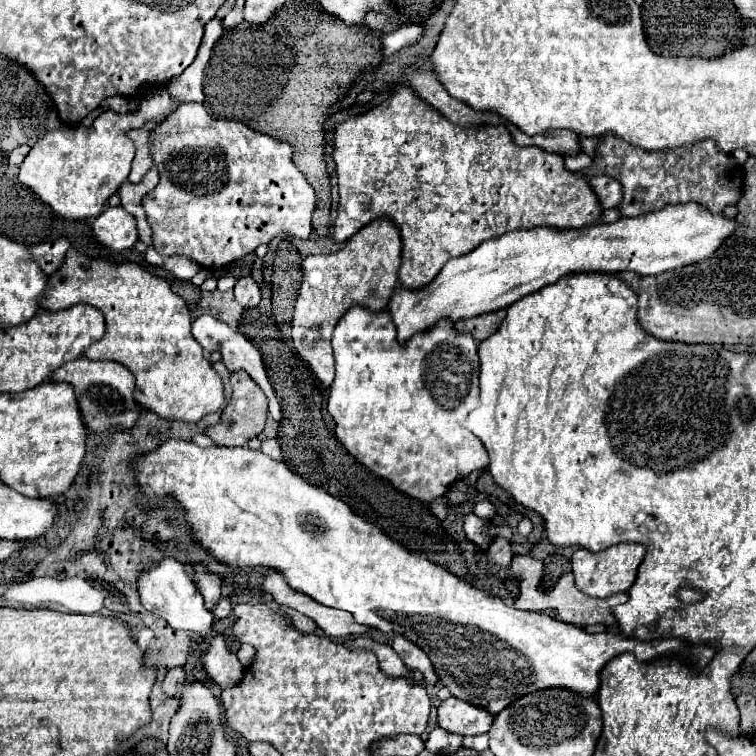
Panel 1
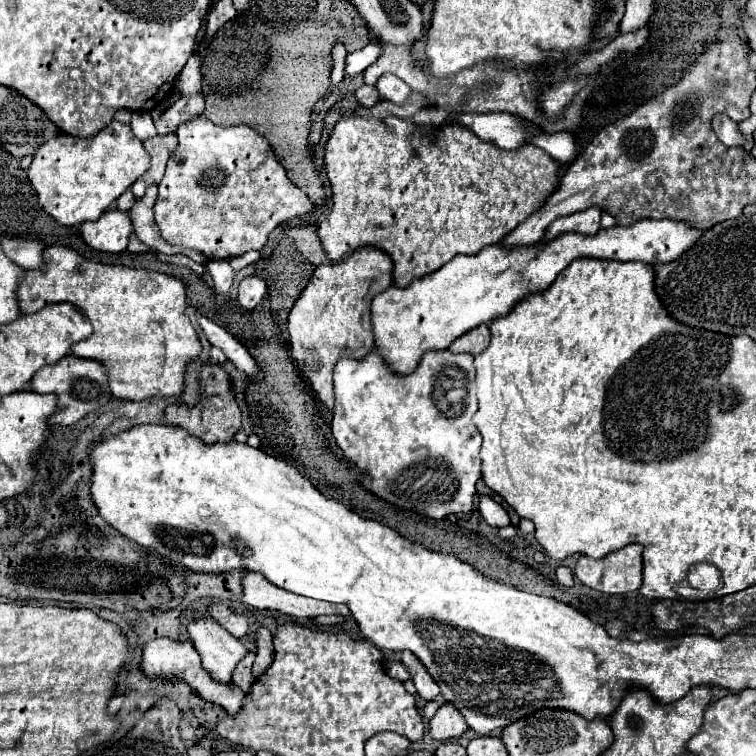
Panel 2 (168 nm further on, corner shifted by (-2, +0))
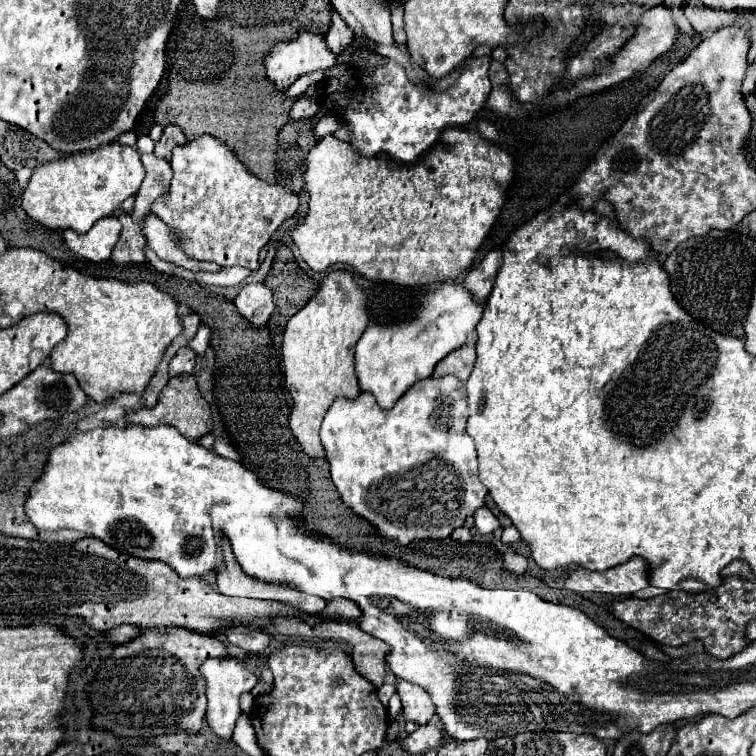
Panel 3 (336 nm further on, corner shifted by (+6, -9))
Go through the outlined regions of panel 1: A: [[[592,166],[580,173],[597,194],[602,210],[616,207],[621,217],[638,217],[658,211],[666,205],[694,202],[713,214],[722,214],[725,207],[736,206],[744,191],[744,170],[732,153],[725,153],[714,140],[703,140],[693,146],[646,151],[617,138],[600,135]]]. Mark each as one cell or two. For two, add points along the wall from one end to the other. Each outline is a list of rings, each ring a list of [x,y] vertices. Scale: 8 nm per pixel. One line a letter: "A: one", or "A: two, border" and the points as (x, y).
A: two, border (587, 179), (600, 174), (614, 178), (622, 190), (622, 197), (617, 205)

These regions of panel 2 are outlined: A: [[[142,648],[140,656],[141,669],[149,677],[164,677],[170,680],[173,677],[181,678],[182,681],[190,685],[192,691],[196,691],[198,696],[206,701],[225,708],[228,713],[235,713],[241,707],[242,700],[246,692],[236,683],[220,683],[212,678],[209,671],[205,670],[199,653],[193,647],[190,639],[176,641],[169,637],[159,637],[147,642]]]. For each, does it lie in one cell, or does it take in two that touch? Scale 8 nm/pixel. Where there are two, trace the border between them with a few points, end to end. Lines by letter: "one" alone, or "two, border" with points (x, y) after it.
A: one

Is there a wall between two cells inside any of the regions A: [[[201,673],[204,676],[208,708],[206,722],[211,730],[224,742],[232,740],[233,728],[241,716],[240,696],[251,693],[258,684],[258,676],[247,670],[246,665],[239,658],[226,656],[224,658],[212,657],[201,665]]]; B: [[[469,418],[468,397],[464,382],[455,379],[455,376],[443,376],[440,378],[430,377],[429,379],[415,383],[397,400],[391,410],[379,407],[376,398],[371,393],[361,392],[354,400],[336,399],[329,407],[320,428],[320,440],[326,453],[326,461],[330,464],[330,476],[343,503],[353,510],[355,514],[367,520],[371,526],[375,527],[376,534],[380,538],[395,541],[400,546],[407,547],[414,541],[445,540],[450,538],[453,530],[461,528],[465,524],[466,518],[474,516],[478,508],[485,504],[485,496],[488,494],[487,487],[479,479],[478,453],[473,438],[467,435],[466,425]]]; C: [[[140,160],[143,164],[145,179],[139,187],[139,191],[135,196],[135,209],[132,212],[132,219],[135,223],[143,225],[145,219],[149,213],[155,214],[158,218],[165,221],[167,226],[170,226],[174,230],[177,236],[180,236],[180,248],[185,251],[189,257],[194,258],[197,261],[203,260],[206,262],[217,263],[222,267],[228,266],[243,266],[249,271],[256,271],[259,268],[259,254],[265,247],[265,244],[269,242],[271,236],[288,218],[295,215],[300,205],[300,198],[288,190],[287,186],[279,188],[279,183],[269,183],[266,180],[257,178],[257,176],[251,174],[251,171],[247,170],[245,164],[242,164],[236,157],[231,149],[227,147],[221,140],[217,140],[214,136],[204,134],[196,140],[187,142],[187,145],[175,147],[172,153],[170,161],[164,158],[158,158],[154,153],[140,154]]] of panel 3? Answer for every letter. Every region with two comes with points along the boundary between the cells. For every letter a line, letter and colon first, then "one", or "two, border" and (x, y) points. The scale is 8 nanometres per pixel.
A: one
B: one
C: two, border (170, 161), (172, 175), (169, 188), (151, 205), (152, 212)

